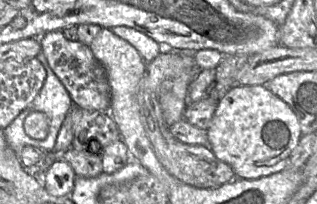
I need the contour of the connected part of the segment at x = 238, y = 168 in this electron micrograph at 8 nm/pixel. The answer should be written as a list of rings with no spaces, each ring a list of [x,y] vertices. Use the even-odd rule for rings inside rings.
[[[266,85],[231,88],[218,101],[207,129],[208,147],[241,180],[257,180],[286,169],[301,136],[296,114]]]

